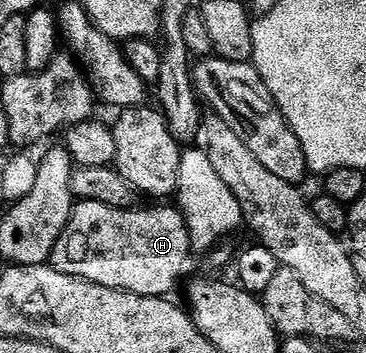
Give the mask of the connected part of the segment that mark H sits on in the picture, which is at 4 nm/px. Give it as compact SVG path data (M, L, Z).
M79 202L73 208L62 235L56 241L50 262L52 268L66 275L81 277L90 283L98 283L102 287L124 289L134 295L168 297L188 265L188 253L193 252L192 240L179 208L172 206L171 209L168 203L153 205L156 205L153 209L115 209L106 207L106 203Z

